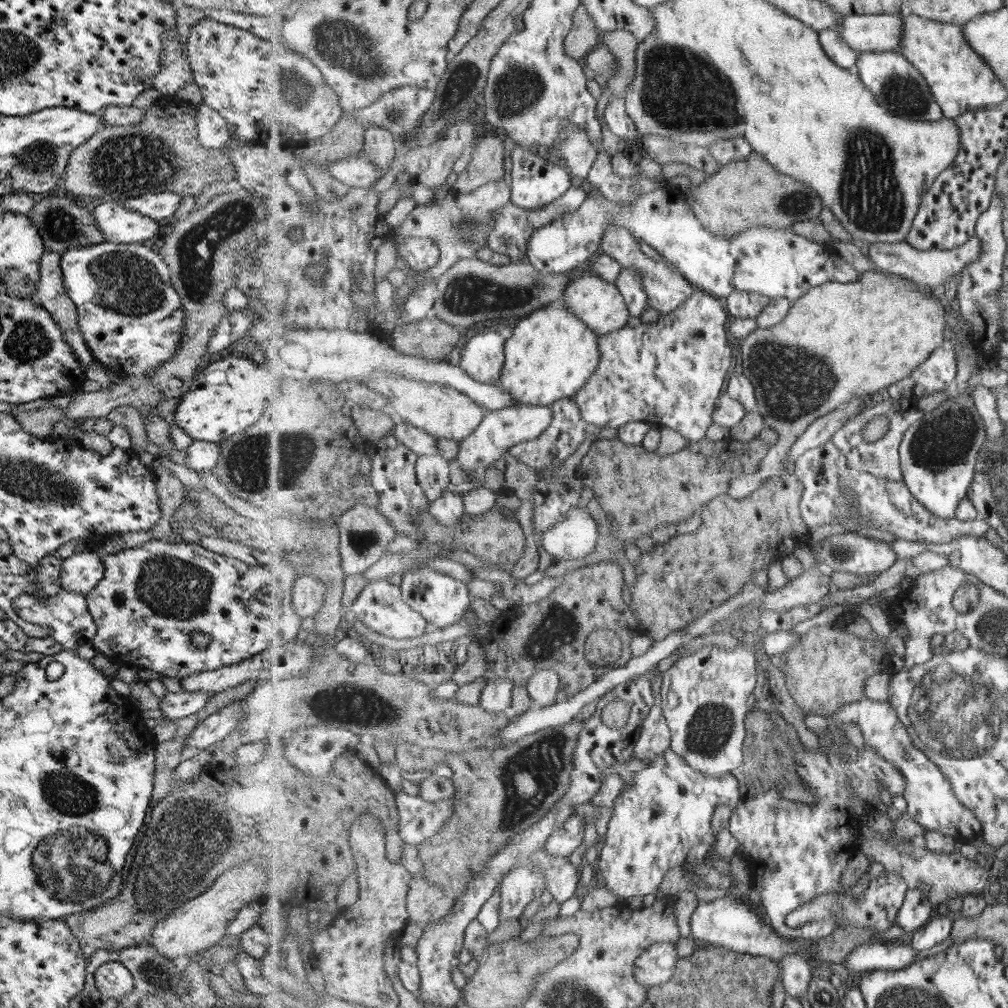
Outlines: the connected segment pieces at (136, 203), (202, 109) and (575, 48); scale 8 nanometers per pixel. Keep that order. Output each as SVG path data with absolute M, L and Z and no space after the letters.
M159 192L123 200L119 203L131 212L138 212L141 216L148 216L158 221L171 216L181 199L171 192Z
M202 100L195 105L195 126L198 143L205 148L218 149L229 138L225 119Z
M584 4L574 14L573 28L565 39L565 53L577 61L597 48L602 33Z

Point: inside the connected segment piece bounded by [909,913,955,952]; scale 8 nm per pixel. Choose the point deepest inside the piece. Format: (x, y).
(939, 928)

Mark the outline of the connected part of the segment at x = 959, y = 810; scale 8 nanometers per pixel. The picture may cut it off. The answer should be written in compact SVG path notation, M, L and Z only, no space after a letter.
M863 698L859 702L840 707L830 717L835 722L835 725L832 725L833 729L842 722L857 724L863 734L865 745L873 747L889 762L897 765L908 780L903 796L907 802L907 811L919 824L928 830L941 832L963 841L975 839L983 834L983 823L977 818L975 811L959 800L952 782L945 776L941 767L913 742L907 727L891 703Z

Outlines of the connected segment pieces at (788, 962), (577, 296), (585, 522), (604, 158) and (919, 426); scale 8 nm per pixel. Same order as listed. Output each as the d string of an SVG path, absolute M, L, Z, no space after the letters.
M787 955L779 961L782 966L783 985L787 996L807 996L811 984L811 966L809 957Z
M585 275L568 284L564 290L564 306L575 312L579 320L583 320L588 327L598 335L615 332L629 322L630 310L625 297L621 294L616 283L609 282L599 276Z
M577 506L542 535L541 548L556 560L579 560L595 552L599 538L596 518L586 507Z
M600 150L597 160L587 177L587 180L595 187L600 188L602 194L611 202L615 202L619 206L630 207L646 191L651 192L659 187L668 186L667 181L650 180L645 176L622 177L615 172L612 158L613 155Z
M973 392L952 393L952 398L943 402L932 411L927 411L922 420L914 421L905 434L900 447L900 460L904 481L916 499L939 518L955 518L956 510L961 501L968 496L969 489L976 476L979 456L988 440L985 421L977 411L977 402Z

